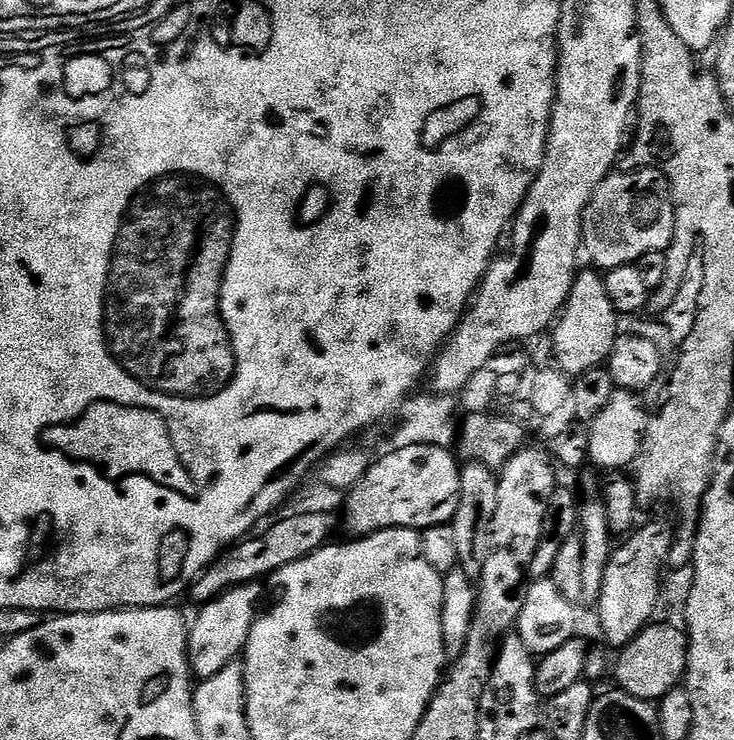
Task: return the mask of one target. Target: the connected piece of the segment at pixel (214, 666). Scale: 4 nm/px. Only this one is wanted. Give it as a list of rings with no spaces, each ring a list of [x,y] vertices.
[[[257,582],[232,588],[197,611],[200,613],[196,621],[191,621],[188,630],[188,667],[197,681],[214,678],[214,674],[218,674],[243,653],[250,638],[250,630],[262,612],[260,599],[264,596],[264,586]]]

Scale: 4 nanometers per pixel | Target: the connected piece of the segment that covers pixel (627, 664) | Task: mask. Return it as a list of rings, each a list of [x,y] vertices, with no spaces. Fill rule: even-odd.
[[[667,622],[653,623],[625,644],[620,656],[614,660],[614,676],[619,691],[628,692],[634,698],[658,702],[685,679],[688,670],[688,637]]]

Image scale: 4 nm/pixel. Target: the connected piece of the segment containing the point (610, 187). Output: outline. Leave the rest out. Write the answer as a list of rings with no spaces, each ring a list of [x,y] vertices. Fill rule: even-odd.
[[[655,170],[617,171],[607,176],[592,195],[592,200],[584,211],[584,220],[580,223],[582,252],[593,260],[600,270],[621,268],[627,264],[635,265],[646,254],[667,252],[672,246],[672,231],[676,225],[676,209],[672,207],[672,194],[667,180]]]

